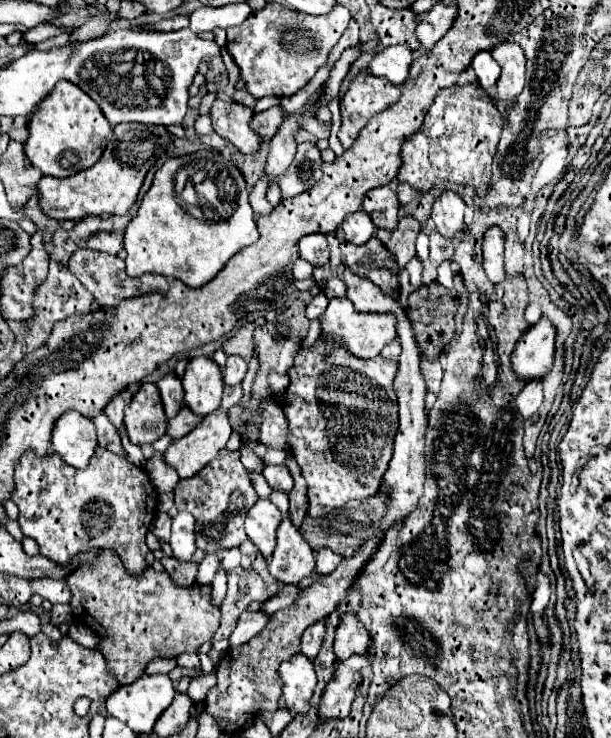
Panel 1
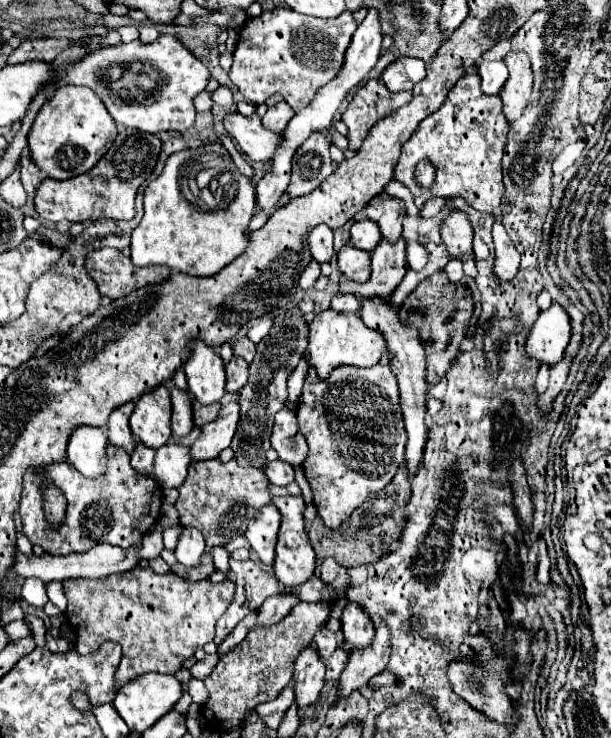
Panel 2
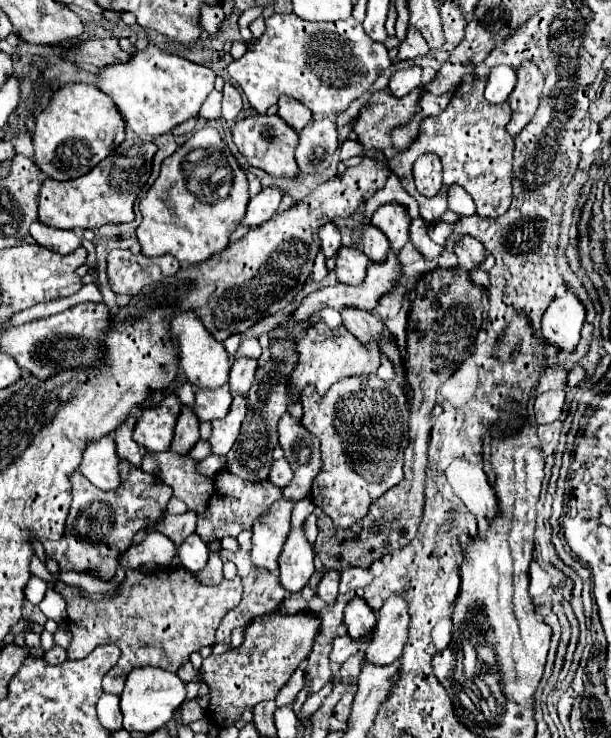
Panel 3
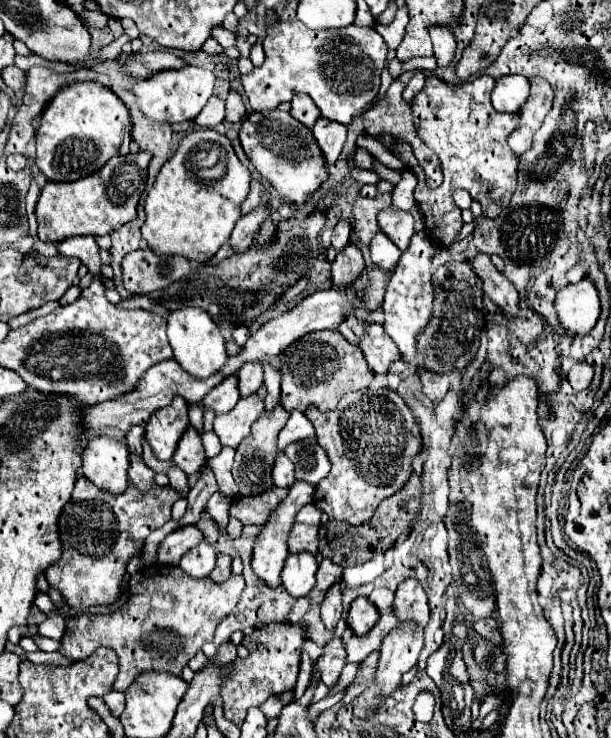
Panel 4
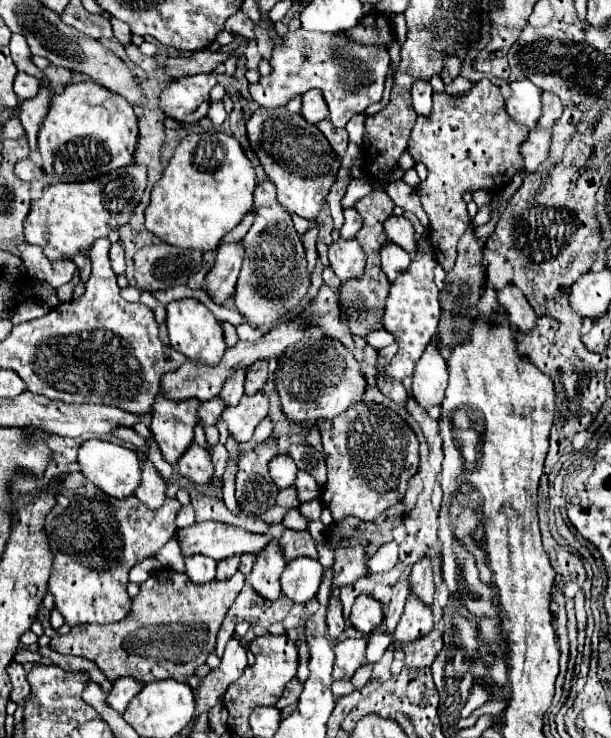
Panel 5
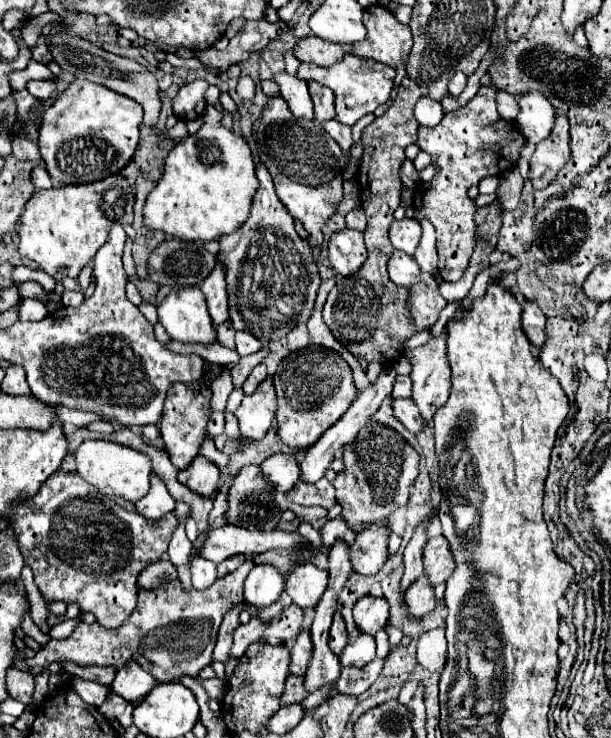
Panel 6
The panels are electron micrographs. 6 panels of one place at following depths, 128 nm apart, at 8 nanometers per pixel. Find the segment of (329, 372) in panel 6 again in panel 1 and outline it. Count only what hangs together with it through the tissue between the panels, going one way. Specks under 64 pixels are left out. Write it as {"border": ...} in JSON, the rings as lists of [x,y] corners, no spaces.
{"border":[[[332,298],[326,312],[320,316],[322,334],[336,336],[346,342],[348,350],[360,358],[378,356],[380,350],[396,336],[396,318],[390,312],[358,312],[350,300]]]}

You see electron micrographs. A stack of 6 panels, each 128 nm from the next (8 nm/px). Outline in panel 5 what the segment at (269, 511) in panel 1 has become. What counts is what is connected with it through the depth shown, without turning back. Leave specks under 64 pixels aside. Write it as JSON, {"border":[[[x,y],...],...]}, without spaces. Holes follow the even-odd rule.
{"border":[[[298,472],[298,478],[296,478],[296,490],[298,490],[298,500],[300,504],[304,502],[310,502],[310,500],[316,500],[320,496],[320,486],[316,484],[316,480],[312,480],[312,476],[308,476],[306,472]],[[274,538],[256,556],[256,562],[252,566],[248,582],[266,600],[278,600],[278,596],[280,596],[280,574],[282,574],[284,566],[286,566],[286,562],[282,556],[282,548],[280,548],[278,540]]]}

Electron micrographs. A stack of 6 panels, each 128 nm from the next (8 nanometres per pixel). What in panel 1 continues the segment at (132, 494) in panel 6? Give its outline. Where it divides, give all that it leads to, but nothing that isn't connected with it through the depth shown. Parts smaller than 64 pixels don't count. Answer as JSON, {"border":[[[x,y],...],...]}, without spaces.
{"border":[[[64,412],[52,428],[52,450],[74,468],[86,468],[98,446],[96,426],[80,412]]]}

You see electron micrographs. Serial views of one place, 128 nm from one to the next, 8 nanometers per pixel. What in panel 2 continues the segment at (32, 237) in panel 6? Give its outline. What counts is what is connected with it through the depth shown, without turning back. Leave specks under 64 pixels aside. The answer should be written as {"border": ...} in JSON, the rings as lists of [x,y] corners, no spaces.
{"border":[[[118,130],[118,138],[110,146],[110,150],[100,158],[100,164],[92,168],[92,172],[68,180],[44,178],[36,196],[36,212],[38,216],[60,222],[86,222],[86,220],[130,220],[134,218],[134,198],[140,184],[150,176],[156,166],[158,154],[162,148],[162,140],[156,134],[142,134],[138,130]]]}

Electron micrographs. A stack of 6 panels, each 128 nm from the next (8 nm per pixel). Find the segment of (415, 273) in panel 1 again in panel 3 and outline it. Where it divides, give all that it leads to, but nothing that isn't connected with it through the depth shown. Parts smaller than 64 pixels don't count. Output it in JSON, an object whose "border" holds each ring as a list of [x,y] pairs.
{"border":[[[422,218],[412,220],[412,224],[410,224],[410,242],[412,242],[414,248],[422,254],[424,260],[432,260],[432,258],[438,258],[444,248],[438,246],[438,244],[434,244],[434,242],[428,238],[426,228],[428,228],[428,222],[424,222]]]}

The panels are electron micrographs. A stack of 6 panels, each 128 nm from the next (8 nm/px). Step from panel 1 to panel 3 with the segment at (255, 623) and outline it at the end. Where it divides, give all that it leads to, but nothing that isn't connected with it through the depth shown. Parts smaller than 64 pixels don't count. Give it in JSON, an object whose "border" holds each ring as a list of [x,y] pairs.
{"border":[[[316,572],[316,574],[312,576],[312,580],[308,580],[308,584],[302,588],[302,592],[296,592],[296,594],[286,596],[286,598],[280,602],[278,610],[280,610],[282,614],[296,614],[296,612],[300,612],[300,610],[308,610],[308,602],[314,598],[314,590],[316,590],[318,582],[322,580],[322,576],[324,576],[324,572]]]}

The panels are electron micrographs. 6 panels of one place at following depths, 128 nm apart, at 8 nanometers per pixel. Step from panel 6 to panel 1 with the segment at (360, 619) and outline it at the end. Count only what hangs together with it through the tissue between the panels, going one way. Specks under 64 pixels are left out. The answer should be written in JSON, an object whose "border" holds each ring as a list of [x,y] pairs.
{"border":[[[344,614],[340,618],[340,624],[336,628],[336,638],[334,638],[334,654],[338,662],[348,660],[354,654],[368,654],[370,652],[370,634],[356,620],[352,614]]]}

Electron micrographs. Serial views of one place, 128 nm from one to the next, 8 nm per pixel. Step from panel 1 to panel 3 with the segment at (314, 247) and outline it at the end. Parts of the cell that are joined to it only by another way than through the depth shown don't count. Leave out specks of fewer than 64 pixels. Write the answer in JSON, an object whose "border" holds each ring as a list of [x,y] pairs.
{"border":[[[324,224],[318,230],[318,238],[320,238],[320,250],[326,258],[336,256],[338,248],[340,248],[340,230],[334,224]]]}

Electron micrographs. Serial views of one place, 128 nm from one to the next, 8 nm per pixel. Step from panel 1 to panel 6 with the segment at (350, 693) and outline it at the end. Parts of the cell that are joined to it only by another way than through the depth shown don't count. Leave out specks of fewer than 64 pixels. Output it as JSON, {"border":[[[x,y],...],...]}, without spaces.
{"border":[[[444,536],[428,538],[424,550],[422,550],[422,560],[424,560],[424,574],[430,580],[430,586],[444,584],[446,578],[452,574],[452,554],[448,552],[448,540]]]}

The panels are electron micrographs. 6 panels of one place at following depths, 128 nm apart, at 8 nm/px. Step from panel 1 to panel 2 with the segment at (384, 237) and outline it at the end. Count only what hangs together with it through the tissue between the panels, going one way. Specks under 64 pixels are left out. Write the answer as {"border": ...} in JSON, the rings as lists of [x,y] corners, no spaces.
{"border":[[[400,238],[398,242],[380,240],[372,252],[372,276],[368,282],[358,286],[340,284],[340,292],[364,296],[390,296],[396,286],[402,282],[408,266],[406,266],[406,244],[408,240]]]}

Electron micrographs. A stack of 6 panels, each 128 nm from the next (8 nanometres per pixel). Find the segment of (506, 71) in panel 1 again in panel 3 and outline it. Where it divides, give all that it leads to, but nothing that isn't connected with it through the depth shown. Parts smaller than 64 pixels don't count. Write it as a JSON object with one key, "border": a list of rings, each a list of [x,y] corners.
{"border":[[[522,62],[516,68],[518,82],[512,94],[508,96],[508,104],[512,108],[512,120],[508,122],[508,134],[516,136],[534,116],[540,104],[540,92],[544,86],[544,76],[532,62]]]}

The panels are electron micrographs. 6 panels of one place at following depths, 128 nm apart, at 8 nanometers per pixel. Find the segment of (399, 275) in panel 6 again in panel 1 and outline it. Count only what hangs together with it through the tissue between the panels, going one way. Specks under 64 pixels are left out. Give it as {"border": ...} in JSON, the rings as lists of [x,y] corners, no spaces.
{"border":[[[358,210],[358,212],[350,214],[350,216],[346,216],[346,220],[342,222],[342,228],[344,228],[346,240],[352,242],[352,244],[364,244],[364,242],[368,242],[370,236],[376,230],[376,226],[372,224],[370,216],[364,210]]]}

